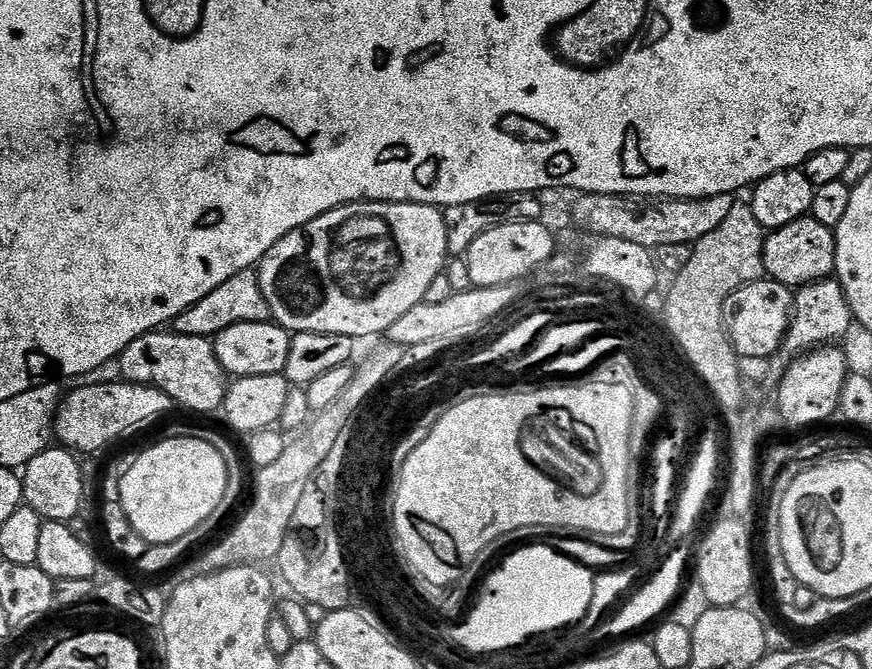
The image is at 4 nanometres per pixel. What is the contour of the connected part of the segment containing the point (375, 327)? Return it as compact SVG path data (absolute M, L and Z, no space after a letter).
M361 202L359 204L344 204L340 208L330 210L326 214L322 214L318 218L314 218L306 226L302 226L298 230L294 230L290 234L286 234L286 238L282 238L275 244L270 251L259 262L258 275L260 279L260 286L262 294L265 295L265 300L269 304L269 314L271 319L280 327L288 329L289 333L295 334L298 332L313 332L314 334L322 334L323 336L339 336L358 338L358 336L374 336L379 337L381 334L387 333L390 326L394 326L394 322L398 322L398 318L402 318L402 314L406 314L406 310L414 310L414 306L425 303L428 291L432 288L432 283L440 276L440 271L444 268L444 260L449 259L448 243L446 242L446 226L444 225L444 213L435 204L385 204L383 202Z

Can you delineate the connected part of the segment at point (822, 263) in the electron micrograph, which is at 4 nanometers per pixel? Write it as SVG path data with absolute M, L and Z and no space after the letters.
M815 218L796 220L793 224L769 231L764 241L767 275L791 290L816 281L827 281L835 270L835 238L835 231Z

